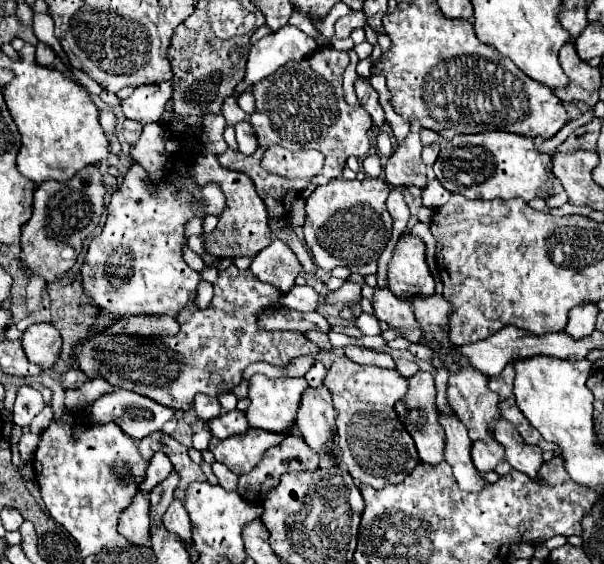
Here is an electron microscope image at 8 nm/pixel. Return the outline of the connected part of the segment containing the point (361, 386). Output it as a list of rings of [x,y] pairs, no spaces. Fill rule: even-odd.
[[[338,357],[328,369],[324,385],[332,393],[334,405],[340,413],[338,439],[344,467],[352,475],[352,479],[374,489],[402,483],[412,473],[412,465],[408,465],[408,459],[414,459],[414,463],[420,461],[414,439],[406,431],[394,409],[394,403],[398,403],[408,391],[408,379],[398,371],[366,367],[354,363],[348,357]]]

